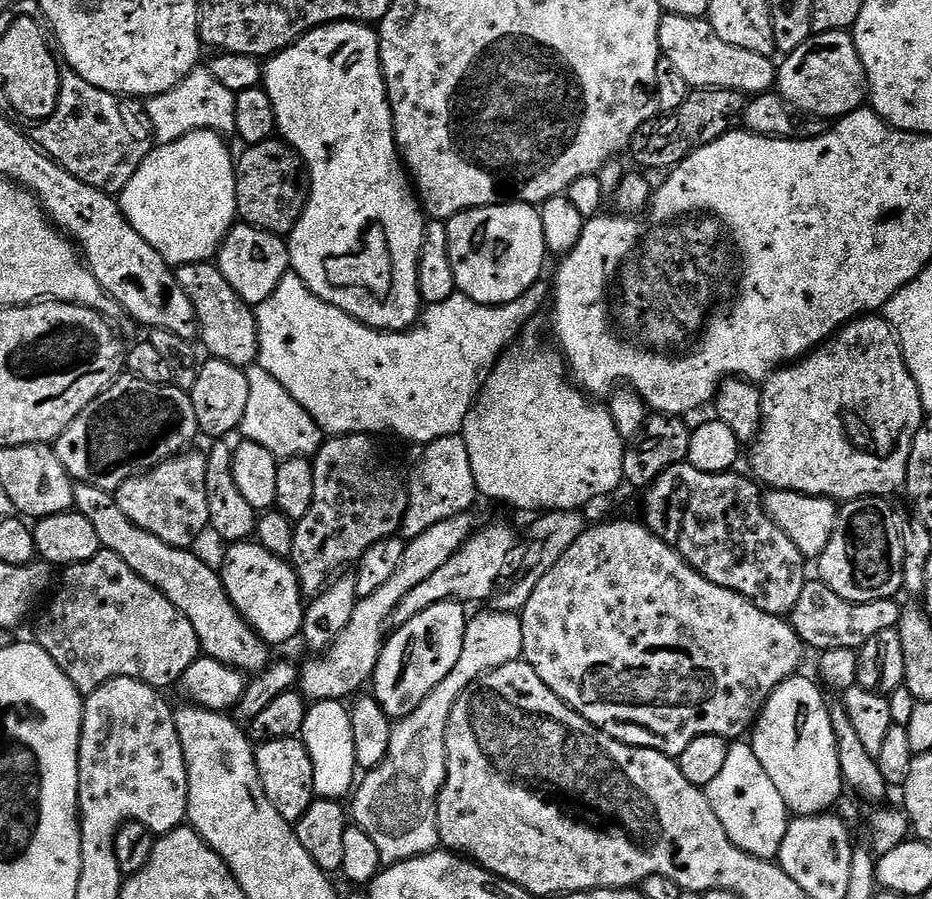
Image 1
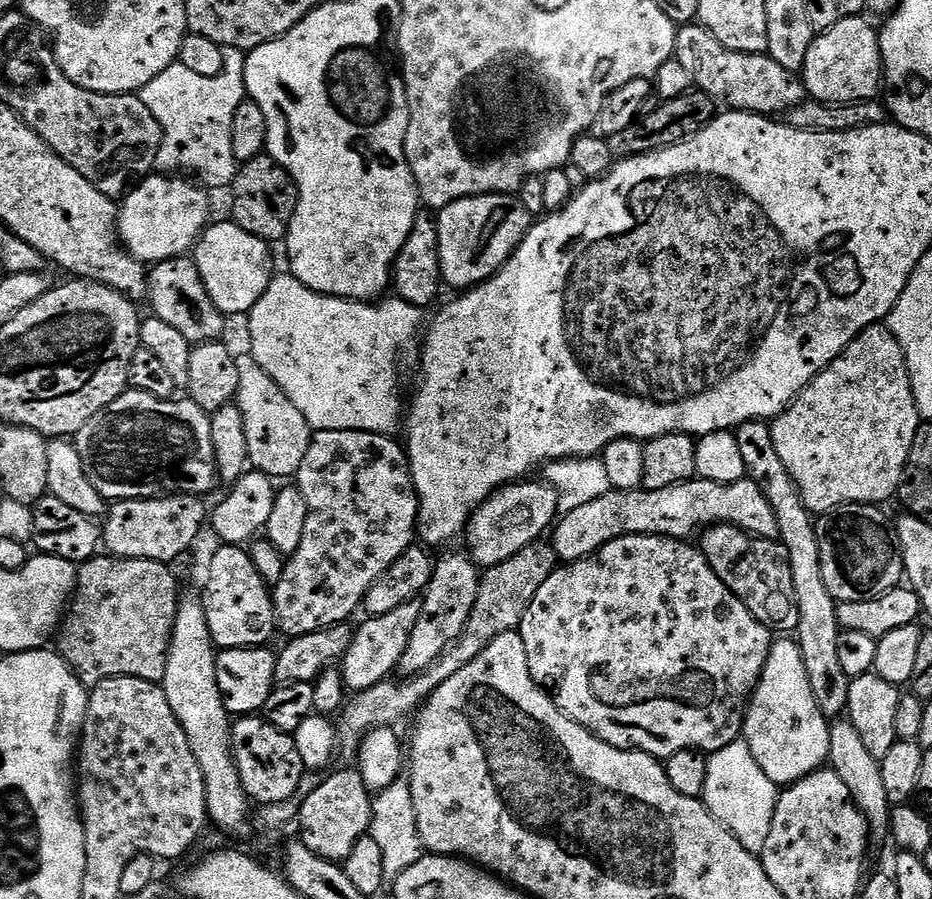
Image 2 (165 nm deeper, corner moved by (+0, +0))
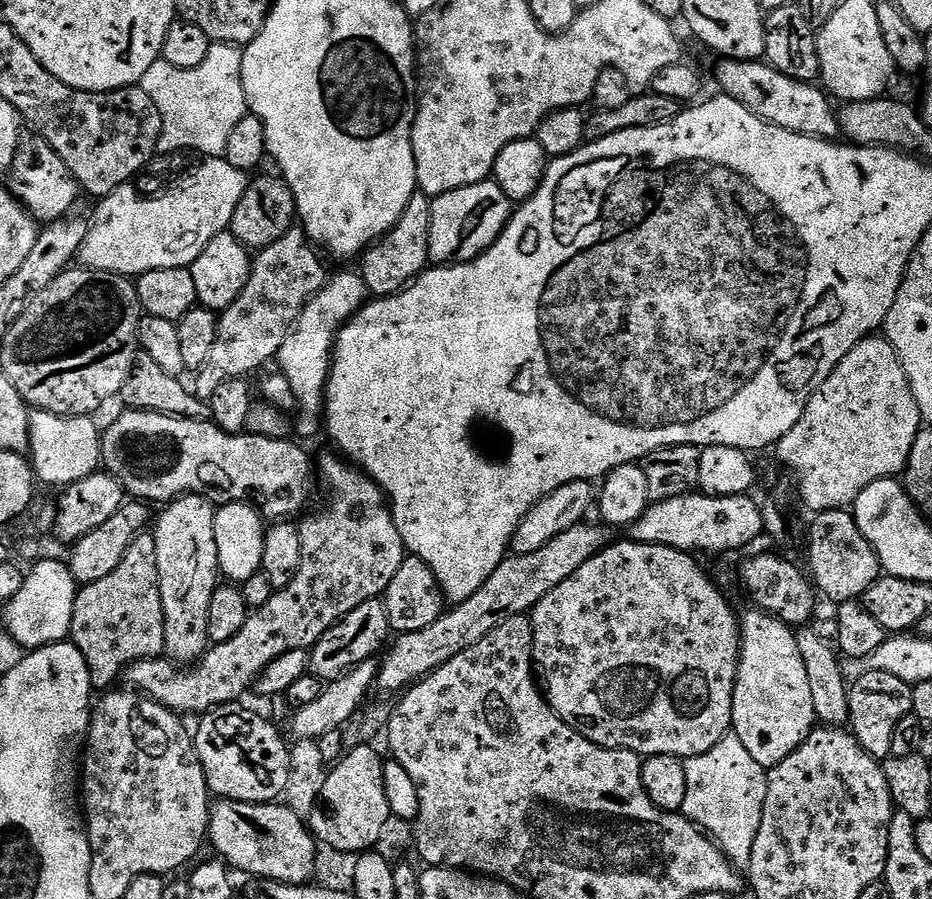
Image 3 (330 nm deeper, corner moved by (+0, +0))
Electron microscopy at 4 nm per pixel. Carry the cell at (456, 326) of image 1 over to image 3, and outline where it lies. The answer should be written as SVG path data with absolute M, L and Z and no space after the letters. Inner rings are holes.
M355 271L340 272L331 277L324 289L302 310L296 327L289 332L278 357L279 371L290 382L290 388L296 399L295 407L300 412L300 421L294 424L304 436L312 436L322 428L324 411L324 387L328 385L328 369L332 366L332 350L336 343L336 334L343 328L354 313L360 311L369 299L366 282Z

